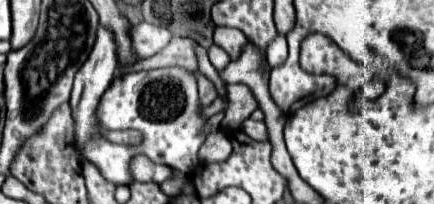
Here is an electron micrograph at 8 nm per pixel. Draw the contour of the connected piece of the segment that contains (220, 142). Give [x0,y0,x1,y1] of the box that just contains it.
[200,132,232,164]

